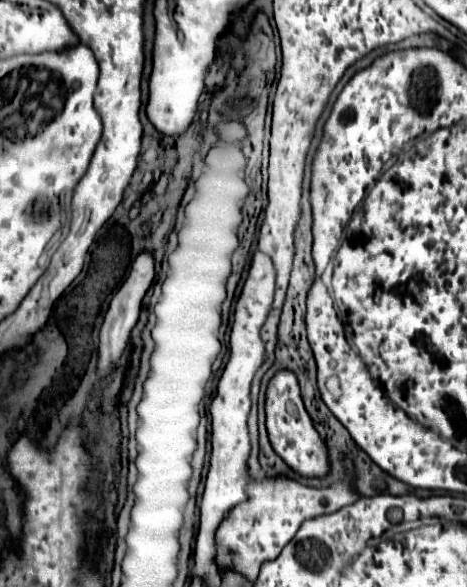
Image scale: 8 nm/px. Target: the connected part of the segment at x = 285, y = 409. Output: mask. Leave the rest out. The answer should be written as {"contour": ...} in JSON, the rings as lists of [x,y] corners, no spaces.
{"contour":[[[281,369],[277,371],[267,385],[267,395],[265,395],[265,413],[267,413],[267,431],[273,449],[279,453],[279,457],[297,473],[305,477],[313,475],[325,475],[327,473],[327,447],[317,435],[311,417],[307,415],[301,393],[299,393],[299,383],[293,371]]]}

